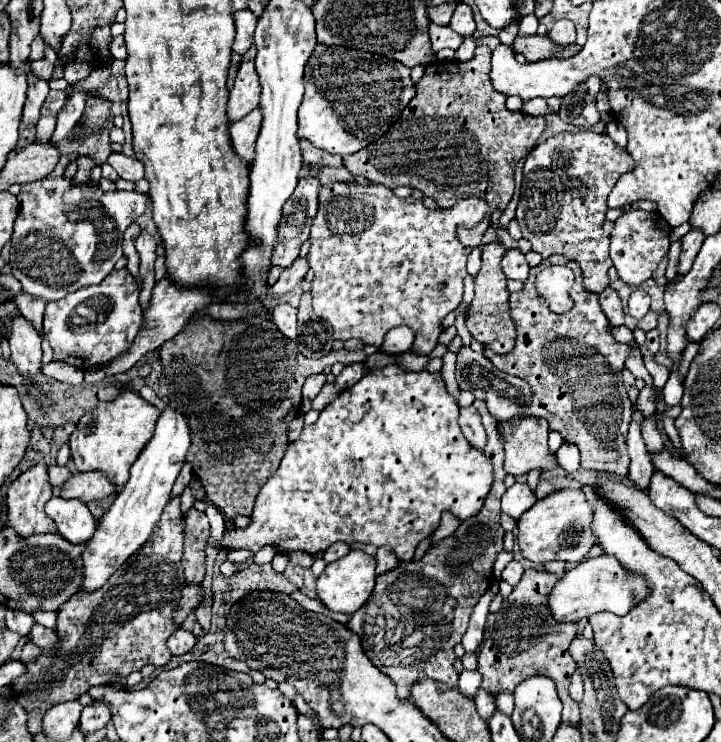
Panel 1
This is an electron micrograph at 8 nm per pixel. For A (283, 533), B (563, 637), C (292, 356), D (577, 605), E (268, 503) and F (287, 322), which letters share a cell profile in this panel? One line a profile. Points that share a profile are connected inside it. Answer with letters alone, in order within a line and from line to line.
A E
B
C
D
F

